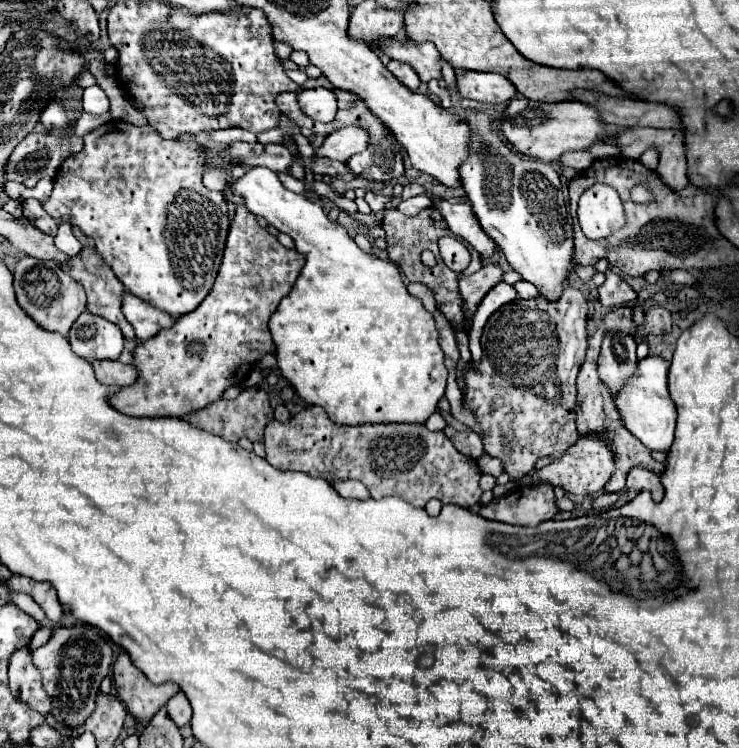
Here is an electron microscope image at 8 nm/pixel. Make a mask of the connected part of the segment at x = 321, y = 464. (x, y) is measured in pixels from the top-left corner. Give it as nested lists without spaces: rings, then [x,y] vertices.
[[[307,406],[291,418],[291,422],[281,424],[277,420],[269,422],[265,428],[265,452],[267,462],[279,470],[297,470],[309,476],[319,476],[325,480],[347,480],[355,478],[363,482],[371,498],[399,496],[413,506],[425,506],[431,498],[441,500],[441,504],[457,504],[461,508],[473,508],[479,504],[483,494],[479,486],[481,470],[477,462],[455,450],[443,432],[431,432],[425,424],[361,424],[361,426],[339,426],[329,420],[321,406]]]

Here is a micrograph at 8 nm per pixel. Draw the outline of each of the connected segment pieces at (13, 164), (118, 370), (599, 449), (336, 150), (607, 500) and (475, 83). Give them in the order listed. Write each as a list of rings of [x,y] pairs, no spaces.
[[[31,132],[13,150],[9,164],[7,164],[7,180],[15,180],[25,186],[35,186],[41,178],[55,176],[59,166],[65,162],[65,158],[73,152],[79,152],[81,148],[83,148],[83,140],[79,136],[69,138],[67,134],[61,134],[61,132],[55,132],[55,134]]]
[[[91,360],[95,378],[101,384],[131,386],[137,380],[137,370],[131,364],[121,364],[117,360]]]
[[[591,434],[591,436],[579,438],[577,444],[571,446],[561,460],[553,460],[545,468],[534,471],[515,482],[519,486],[528,486],[543,478],[543,480],[549,480],[553,486],[561,486],[569,494],[595,494],[607,484],[611,472],[613,472],[613,452],[609,450],[603,438]]]
[[[347,126],[325,136],[323,144],[315,150],[315,156],[347,162],[353,154],[369,146],[369,134],[359,126]]]
[[[603,492],[601,496],[597,496],[593,500],[593,506],[601,508],[601,510],[607,510],[607,508],[611,508],[617,502],[617,498],[619,498],[619,494],[607,494],[607,492]]]
[[[465,72],[463,76],[457,76],[457,88],[463,98],[485,104],[503,104],[517,96],[517,90],[505,76],[487,72]]]

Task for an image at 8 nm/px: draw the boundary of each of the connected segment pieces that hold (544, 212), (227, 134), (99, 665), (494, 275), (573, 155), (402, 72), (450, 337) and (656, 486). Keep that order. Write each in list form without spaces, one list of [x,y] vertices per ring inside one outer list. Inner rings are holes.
[[[469,110],[463,120],[471,128],[471,156],[461,166],[461,182],[467,198],[471,200],[475,216],[479,218],[483,230],[501,248],[509,266],[519,272],[521,280],[535,284],[539,296],[545,296],[545,300],[557,300],[557,296],[561,296],[561,292],[565,290],[573,260],[573,226],[569,220],[567,204],[563,200],[559,174],[553,170],[551,164],[521,158],[519,154],[509,150],[493,132],[493,122],[487,114]]]
[[[227,128],[227,130],[217,130],[211,134],[211,138],[215,142],[223,142],[223,144],[233,144],[233,142],[255,142],[257,136],[249,130],[243,128]]]
[[[89,624],[57,628],[49,642],[33,652],[33,662],[43,674],[43,688],[53,700],[53,718],[63,726],[79,726],[95,710],[95,698],[101,680],[107,676],[113,660],[109,636]]]
[[[487,264],[477,274],[459,278],[459,292],[461,292],[461,298],[463,298],[463,312],[465,312],[467,318],[471,318],[475,314],[483,296],[495,284],[501,282],[501,274],[503,274],[503,270],[499,266]]]
[[[587,150],[565,152],[565,154],[561,156],[561,164],[563,164],[563,166],[569,166],[569,168],[573,168],[573,170],[577,170],[577,172],[583,172],[585,166],[593,164],[593,160],[595,160],[595,158],[593,158]]]
[[[391,60],[391,62],[387,64],[387,70],[389,70],[401,84],[405,84],[409,90],[417,90],[417,88],[421,86],[421,80],[419,80],[417,72],[415,72],[409,64],[401,64],[401,62],[397,62],[397,60]]]
[[[435,310],[433,312],[433,318],[435,318],[435,324],[437,324],[437,332],[439,332],[439,344],[441,344],[441,350],[445,352],[447,358],[451,360],[459,360],[459,350],[457,350],[457,342],[455,342],[455,330],[453,326],[445,320],[445,316]]]
[[[631,468],[629,476],[627,476],[627,488],[641,492],[641,490],[649,490],[653,494],[655,502],[661,502],[663,498],[663,484],[659,480],[659,476],[655,472],[649,472],[647,468]]]

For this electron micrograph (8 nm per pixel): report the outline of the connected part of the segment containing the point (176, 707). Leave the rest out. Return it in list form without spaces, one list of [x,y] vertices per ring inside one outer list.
[[[177,692],[175,696],[171,696],[171,700],[167,702],[167,710],[171,720],[181,728],[187,726],[191,720],[191,704],[187,700],[187,696],[183,692]]]

